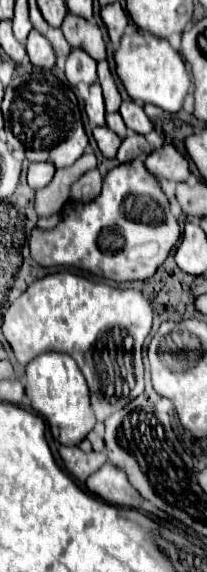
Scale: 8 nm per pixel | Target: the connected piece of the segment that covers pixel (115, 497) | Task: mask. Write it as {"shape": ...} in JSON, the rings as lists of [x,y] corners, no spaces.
{"shape":[[[109,463],[101,467],[97,473],[93,473],[93,477],[89,477],[87,489],[111,505],[131,509],[145,507],[143,497],[137,493],[137,489],[129,485],[125,473],[121,473],[121,469],[113,469],[113,465]]]}

